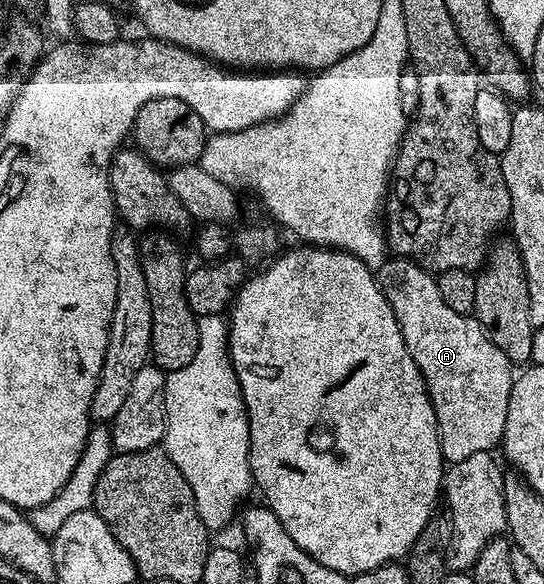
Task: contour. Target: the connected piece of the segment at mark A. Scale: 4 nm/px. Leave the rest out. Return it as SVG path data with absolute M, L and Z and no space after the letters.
M388 257L377 277L389 308L393 308L393 316L397 316L405 348L409 348L409 356L413 356L427 385L427 395L437 416L444 463L460 462L477 452L494 451L502 443L505 432L513 363L489 340L477 319L453 312L441 300L436 275L424 270L418 262Z

